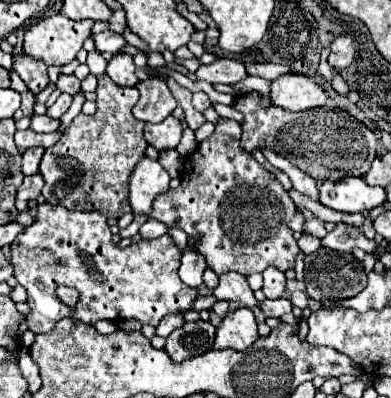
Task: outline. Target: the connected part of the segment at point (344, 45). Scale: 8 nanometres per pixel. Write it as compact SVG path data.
M349 34L337 36L331 42L331 54L329 54L329 64L335 66L337 70L347 68L353 62L355 56L355 48L353 48L353 38Z

